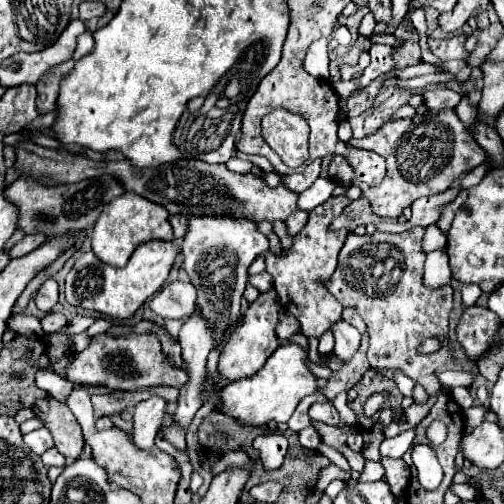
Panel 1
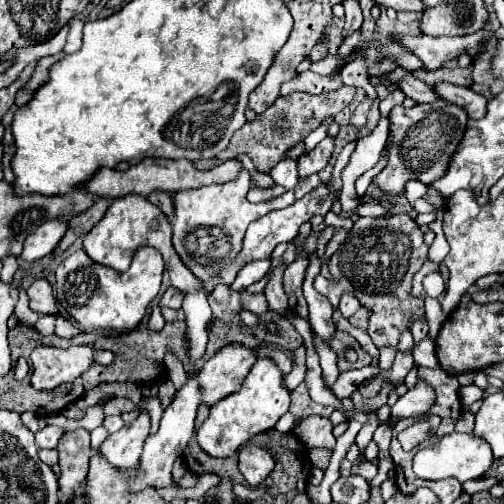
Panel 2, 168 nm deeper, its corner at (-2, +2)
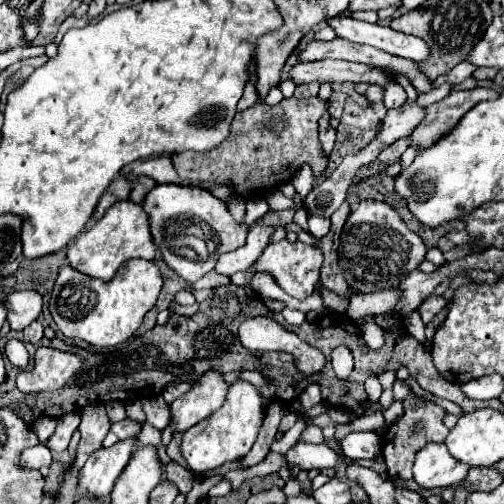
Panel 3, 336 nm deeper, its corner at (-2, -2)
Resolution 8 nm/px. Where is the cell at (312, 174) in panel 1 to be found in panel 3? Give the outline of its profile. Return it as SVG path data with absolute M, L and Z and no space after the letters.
M324 115L322 121L318 123L318 125L320 125L320 127L318 127L318 129L320 129L320 143L322 143L322 149L324 149L326 157L330 157L330 153L332 153L332 149L334 149L334 143L336 143L336 129L330 127L328 119L330 119L330 115Z

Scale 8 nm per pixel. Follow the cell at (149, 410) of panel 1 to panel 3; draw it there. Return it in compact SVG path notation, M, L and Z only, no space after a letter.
M126 437L116 445L102 447L94 455L90 455L80 471L78 495L90 493L98 499L108 499L118 475L126 469L126 463L130 463L136 441L136 437Z

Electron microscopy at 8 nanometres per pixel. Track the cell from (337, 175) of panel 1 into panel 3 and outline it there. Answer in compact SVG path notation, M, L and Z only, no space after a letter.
M484 87L470 91L452 91L442 101L426 107L426 115L420 127L410 133L410 145L414 145L418 151L432 147L434 143L438 143L438 139L446 137L476 103L484 99L496 99L498 95L500 93L496 93L494 89Z

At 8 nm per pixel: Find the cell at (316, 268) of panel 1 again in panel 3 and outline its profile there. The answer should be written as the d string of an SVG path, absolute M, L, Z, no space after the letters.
M310 383L304 393L300 395L300 403L306 411L310 411L314 405L322 403L322 391L320 391L320 383Z

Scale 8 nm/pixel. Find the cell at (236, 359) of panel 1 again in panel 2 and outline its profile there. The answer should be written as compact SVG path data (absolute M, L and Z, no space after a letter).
M230 345L222 347L198 373L198 387L202 389L202 405L212 407L220 399L232 395L242 385L244 375L256 361L256 351Z

